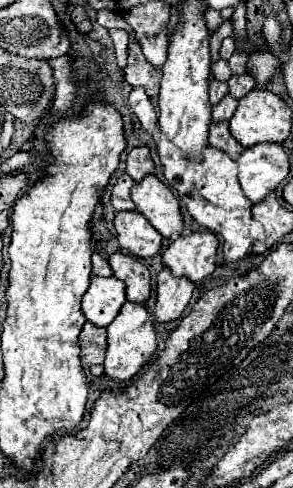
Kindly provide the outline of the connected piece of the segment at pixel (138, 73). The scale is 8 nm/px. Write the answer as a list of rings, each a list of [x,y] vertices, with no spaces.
[[[137,41],[129,43],[129,57],[127,57],[127,67],[125,67],[123,75],[129,85],[141,85],[147,91],[149,99],[155,99],[159,95],[161,73],[155,71],[151,67],[151,63],[143,57]]]

